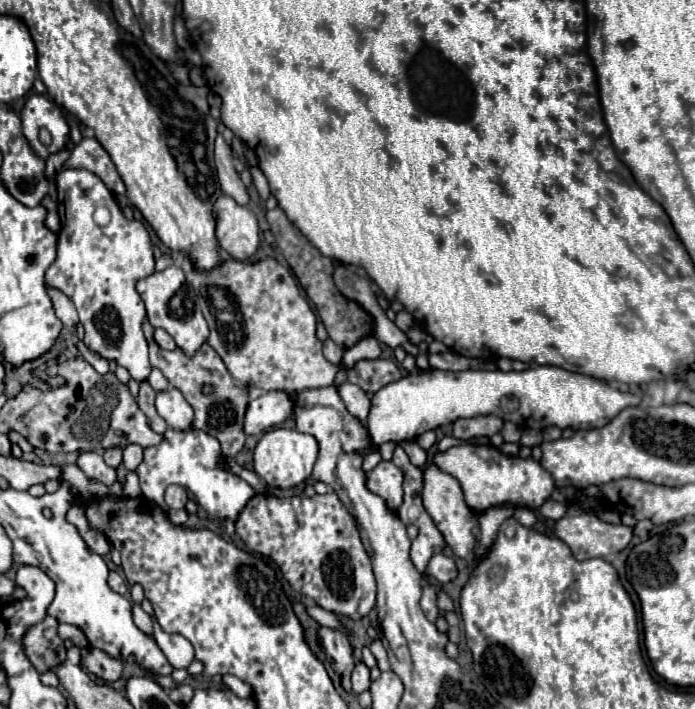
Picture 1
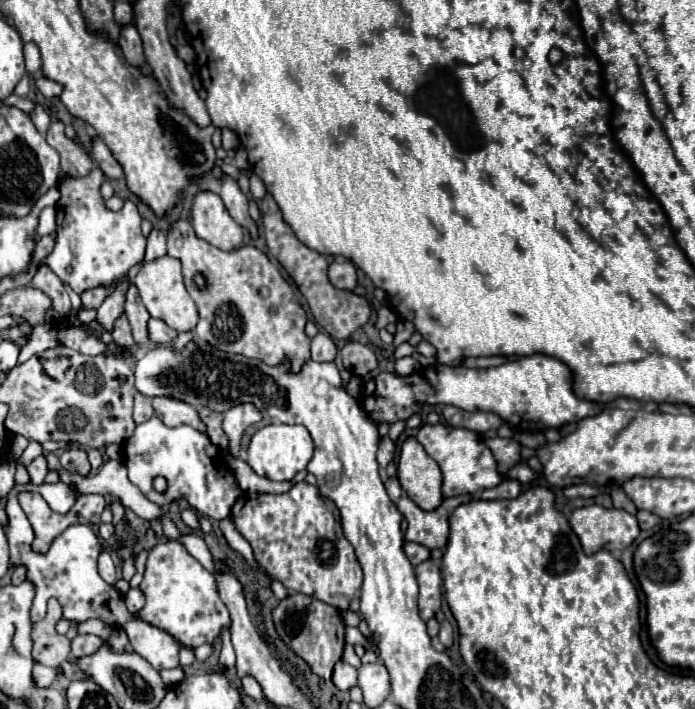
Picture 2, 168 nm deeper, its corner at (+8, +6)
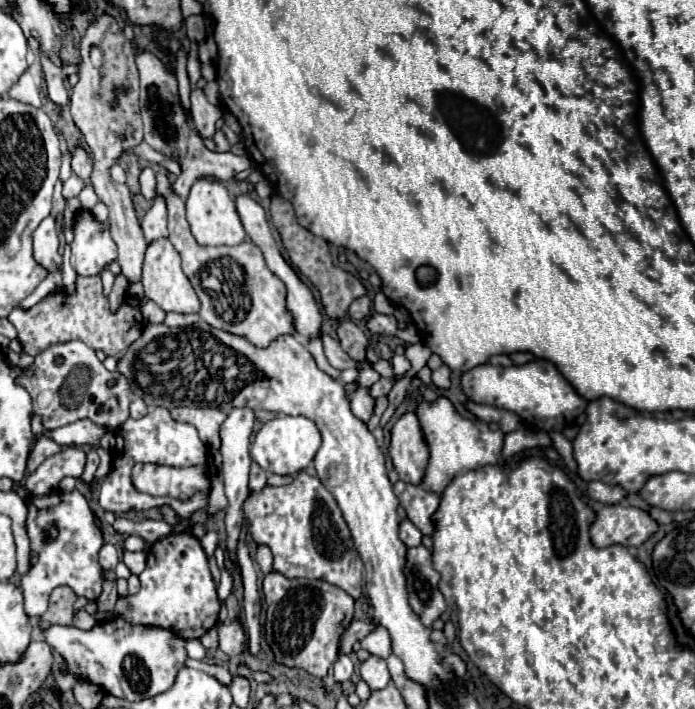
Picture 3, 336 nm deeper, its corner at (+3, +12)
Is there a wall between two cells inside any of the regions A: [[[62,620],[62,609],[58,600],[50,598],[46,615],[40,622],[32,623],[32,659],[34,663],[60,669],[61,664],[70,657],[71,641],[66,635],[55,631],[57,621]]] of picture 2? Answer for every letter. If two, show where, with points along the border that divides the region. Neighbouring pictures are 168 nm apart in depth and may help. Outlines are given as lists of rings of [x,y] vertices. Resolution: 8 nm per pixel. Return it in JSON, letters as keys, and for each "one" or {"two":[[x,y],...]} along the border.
{"A":"one"}

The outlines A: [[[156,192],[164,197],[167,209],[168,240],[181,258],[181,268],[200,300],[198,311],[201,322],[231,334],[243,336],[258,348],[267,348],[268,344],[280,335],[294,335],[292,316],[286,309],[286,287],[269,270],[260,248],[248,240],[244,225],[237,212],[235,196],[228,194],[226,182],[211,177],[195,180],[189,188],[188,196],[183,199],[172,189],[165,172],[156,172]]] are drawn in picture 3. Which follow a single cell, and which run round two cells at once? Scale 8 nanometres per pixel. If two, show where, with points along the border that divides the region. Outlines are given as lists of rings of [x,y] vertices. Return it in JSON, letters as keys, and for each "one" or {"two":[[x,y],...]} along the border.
{"A":{"two":[[185,199],[185,220],[193,237],[201,245],[235,245],[247,240]]}}

